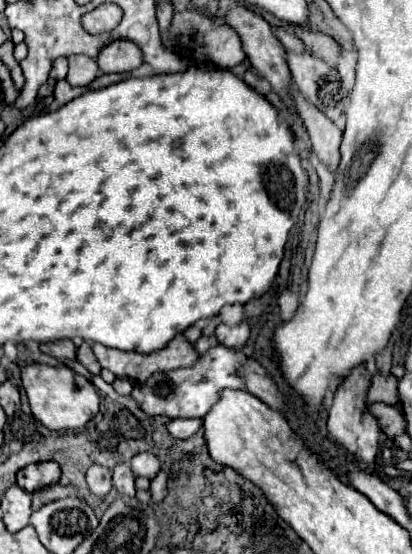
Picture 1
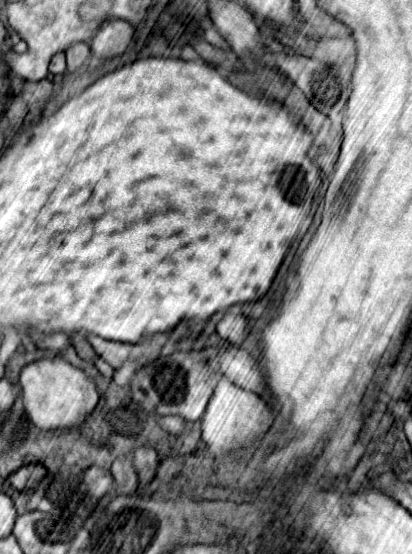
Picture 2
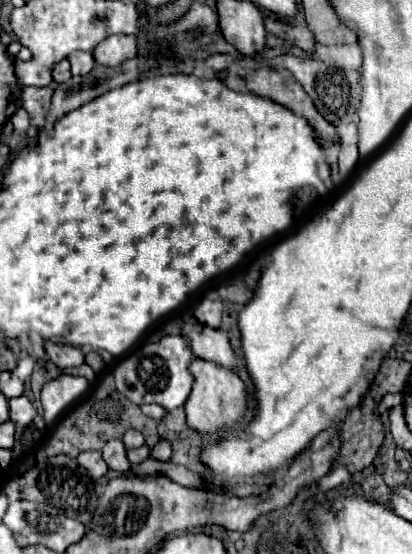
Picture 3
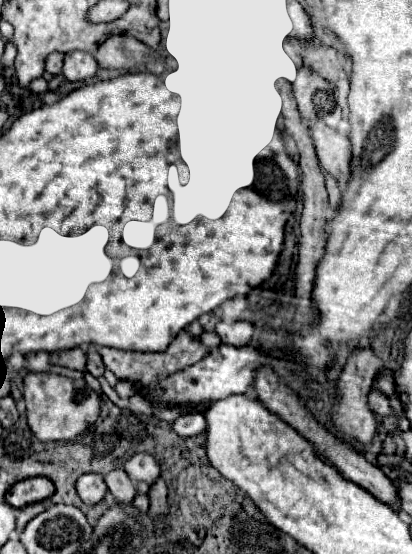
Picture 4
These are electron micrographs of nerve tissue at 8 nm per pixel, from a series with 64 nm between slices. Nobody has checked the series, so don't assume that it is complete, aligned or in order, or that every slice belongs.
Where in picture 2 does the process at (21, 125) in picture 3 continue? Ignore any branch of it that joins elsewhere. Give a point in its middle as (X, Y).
(17, 108)

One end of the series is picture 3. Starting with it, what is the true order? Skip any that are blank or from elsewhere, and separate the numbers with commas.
3, 2, 1, 4

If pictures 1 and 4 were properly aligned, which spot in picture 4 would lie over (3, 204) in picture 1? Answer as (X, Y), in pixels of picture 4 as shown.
(9, 198)

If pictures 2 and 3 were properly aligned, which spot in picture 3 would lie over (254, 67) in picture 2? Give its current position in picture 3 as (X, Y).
(263, 72)

